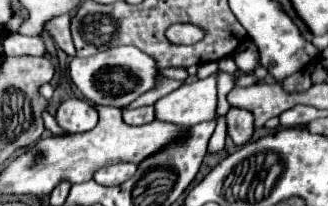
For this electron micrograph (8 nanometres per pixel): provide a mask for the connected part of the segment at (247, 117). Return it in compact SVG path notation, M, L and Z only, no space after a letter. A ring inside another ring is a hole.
M231 107L225 115L227 119L227 133L235 141L235 145L243 145L253 135L253 115L251 111L243 111L239 107Z

